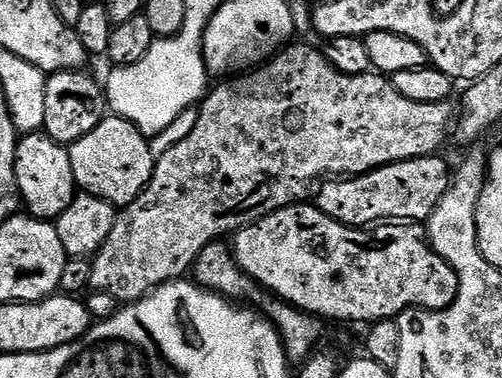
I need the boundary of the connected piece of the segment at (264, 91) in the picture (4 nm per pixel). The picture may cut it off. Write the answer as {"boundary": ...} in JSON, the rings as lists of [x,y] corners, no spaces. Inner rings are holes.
{"boundary":[[[289,43],[287,47],[277,52],[271,60],[261,64],[259,68],[217,83],[220,85],[217,88],[215,85],[205,95],[199,105],[200,113],[198,122],[194,122],[194,130],[190,130],[189,136],[182,138],[182,142],[178,142],[178,146],[170,146],[170,150],[166,150],[166,154],[158,157],[156,169],[152,171],[150,182],[144,187],[142,194],[138,198],[134,198],[134,202],[123,205],[119,209],[114,222],[114,230],[110,230],[110,238],[106,238],[106,242],[102,242],[102,246],[96,251],[96,255],[91,257],[90,282],[93,293],[110,294],[121,305],[135,304],[143,296],[148,296],[162,287],[163,284],[171,284],[174,280],[187,277],[193,271],[196,259],[200,257],[202,250],[206,250],[206,246],[224,238],[224,235],[227,237],[229,234],[235,233],[238,228],[258,222],[272,212],[278,211],[279,208],[288,208],[291,204],[307,201],[314,185],[325,178],[360,176],[363,172],[373,172],[374,169],[387,164],[397,164],[419,156],[434,156],[441,151],[440,147],[443,146],[444,139],[453,131],[454,121],[458,116],[457,109],[453,105],[451,108],[451,103],[448,100],[414,102],[410,98],[398,94],[398,90],[387,75],[377,74],[375,71],[357,76],[342,74],[338,70],[334,70],[334,66],[330,66],[330,62],[326,62],[324,53],[319,47],[311,48],[308,44],[296,43]]]}

